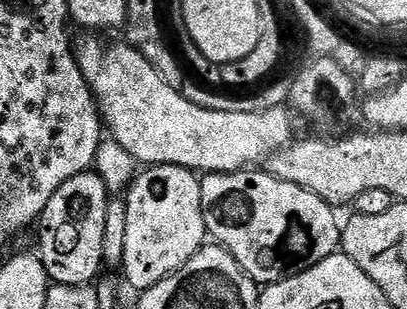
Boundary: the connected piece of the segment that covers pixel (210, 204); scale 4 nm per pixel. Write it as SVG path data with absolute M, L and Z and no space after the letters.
M261 168L234 174L206 174L201 178L205 233L221 246L258 284L282 282L338 253L341 226L334 207L315 192L287 184Z

